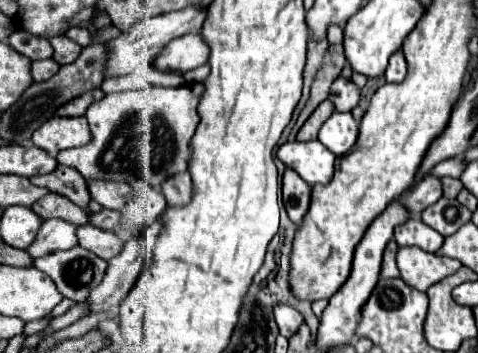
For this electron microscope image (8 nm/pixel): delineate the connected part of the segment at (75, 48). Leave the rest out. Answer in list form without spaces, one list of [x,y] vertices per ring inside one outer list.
[[[57,36],[57,38],[51,40],[51,44],[53,44],[53,50],[55,50],[53,58],[55,58],[61,66],[63,66],[63,64],[71,64],[71,62],[81,54],[81,50],[83,50],[75,40],[71,40],[71,38],[67,38],[67,36]]]

